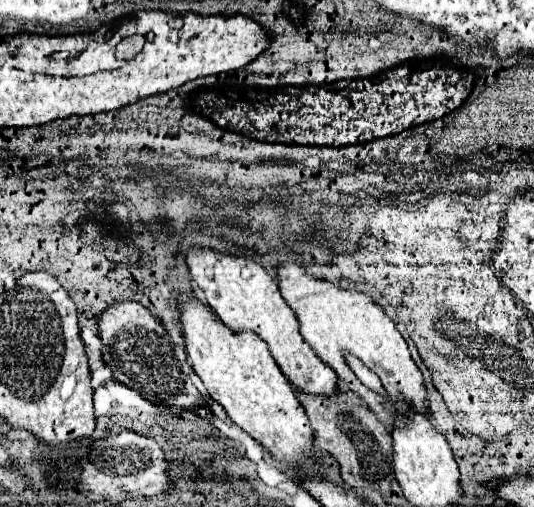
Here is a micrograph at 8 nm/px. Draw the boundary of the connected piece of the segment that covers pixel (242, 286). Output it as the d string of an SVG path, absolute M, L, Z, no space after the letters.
M193 246L185 254L185 262L193 280L199 284L205 302L217 312L217 316L233 330L253 330L269 346L269 352L275 358L277 366L295 388L309 394L327 396L337 392L337 374L327 364L323 364L317 352L303 340L303 336L299 334L297 316L283 300L277 282L259 262L201 246Z

